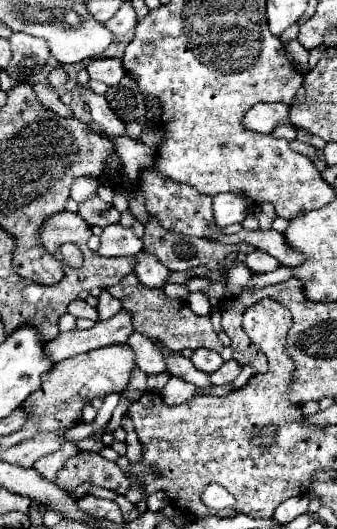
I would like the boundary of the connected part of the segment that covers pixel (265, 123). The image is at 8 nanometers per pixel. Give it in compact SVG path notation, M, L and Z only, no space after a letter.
M257 104L245 114L243 124L249 130L263 132L263 134L271 134L281 124L293 126L289 122L289 106L287 104Z

